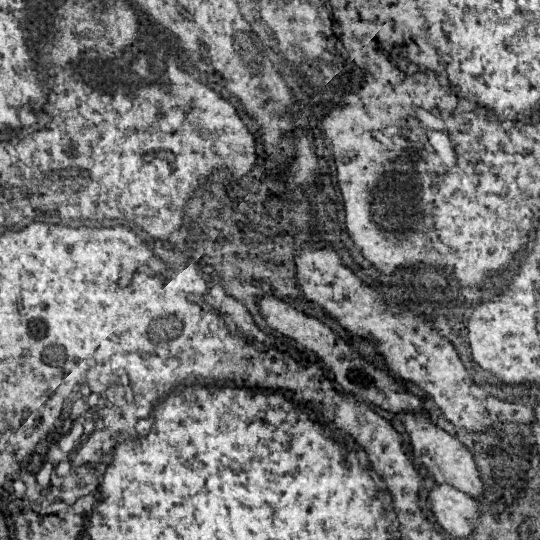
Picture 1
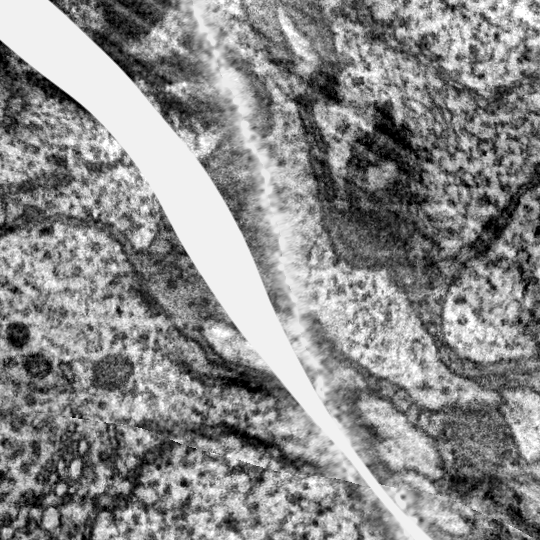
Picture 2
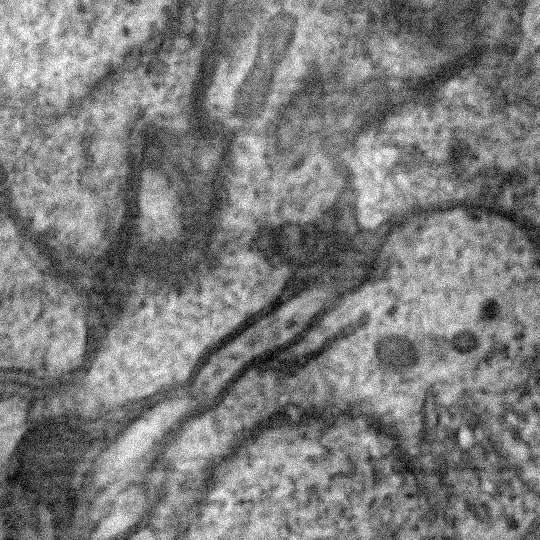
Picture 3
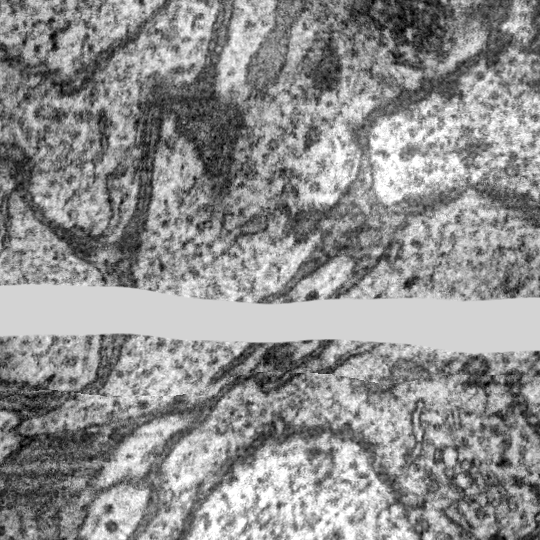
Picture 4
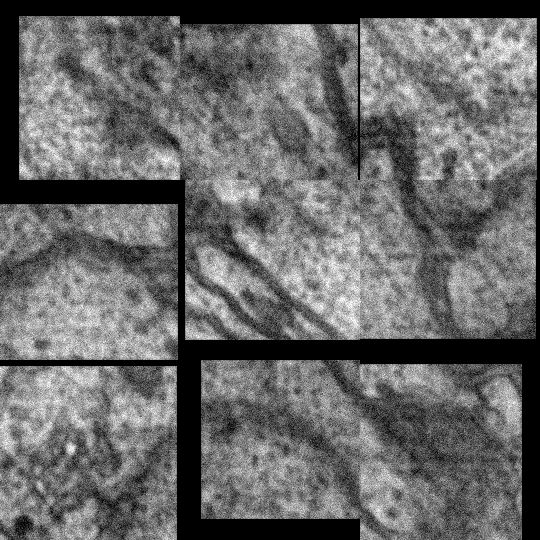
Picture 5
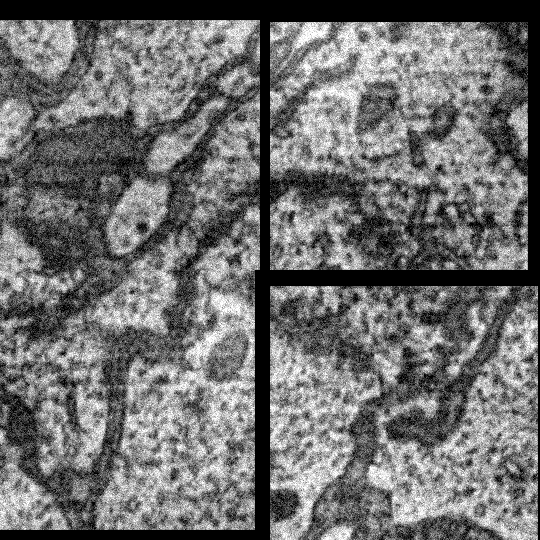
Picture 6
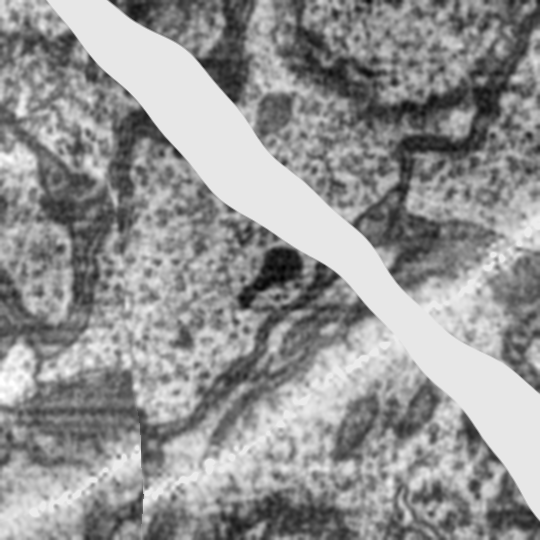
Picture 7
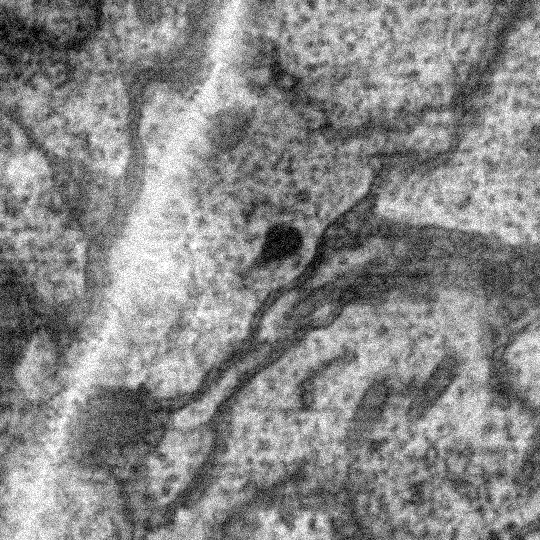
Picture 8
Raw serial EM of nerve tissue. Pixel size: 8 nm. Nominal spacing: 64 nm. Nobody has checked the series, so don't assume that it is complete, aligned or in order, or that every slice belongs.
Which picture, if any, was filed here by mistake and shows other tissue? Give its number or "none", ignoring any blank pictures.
none

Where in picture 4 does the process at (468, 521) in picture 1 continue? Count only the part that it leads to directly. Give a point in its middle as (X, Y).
(111, 518)

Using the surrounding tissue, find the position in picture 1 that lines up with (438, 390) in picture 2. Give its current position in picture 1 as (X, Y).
(467, 398)

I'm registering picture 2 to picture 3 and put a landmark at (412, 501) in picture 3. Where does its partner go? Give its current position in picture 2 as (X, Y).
(125, 537)

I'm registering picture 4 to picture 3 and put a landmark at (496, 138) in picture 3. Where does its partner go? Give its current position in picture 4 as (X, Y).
(511, 129)

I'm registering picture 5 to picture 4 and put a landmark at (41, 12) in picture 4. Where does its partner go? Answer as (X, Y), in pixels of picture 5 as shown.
(510, 55)

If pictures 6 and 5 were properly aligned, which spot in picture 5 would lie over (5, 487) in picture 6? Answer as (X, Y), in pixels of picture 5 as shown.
(514, 223)

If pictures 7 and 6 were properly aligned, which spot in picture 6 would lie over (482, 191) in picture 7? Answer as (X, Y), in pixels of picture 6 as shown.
(456, 487)

